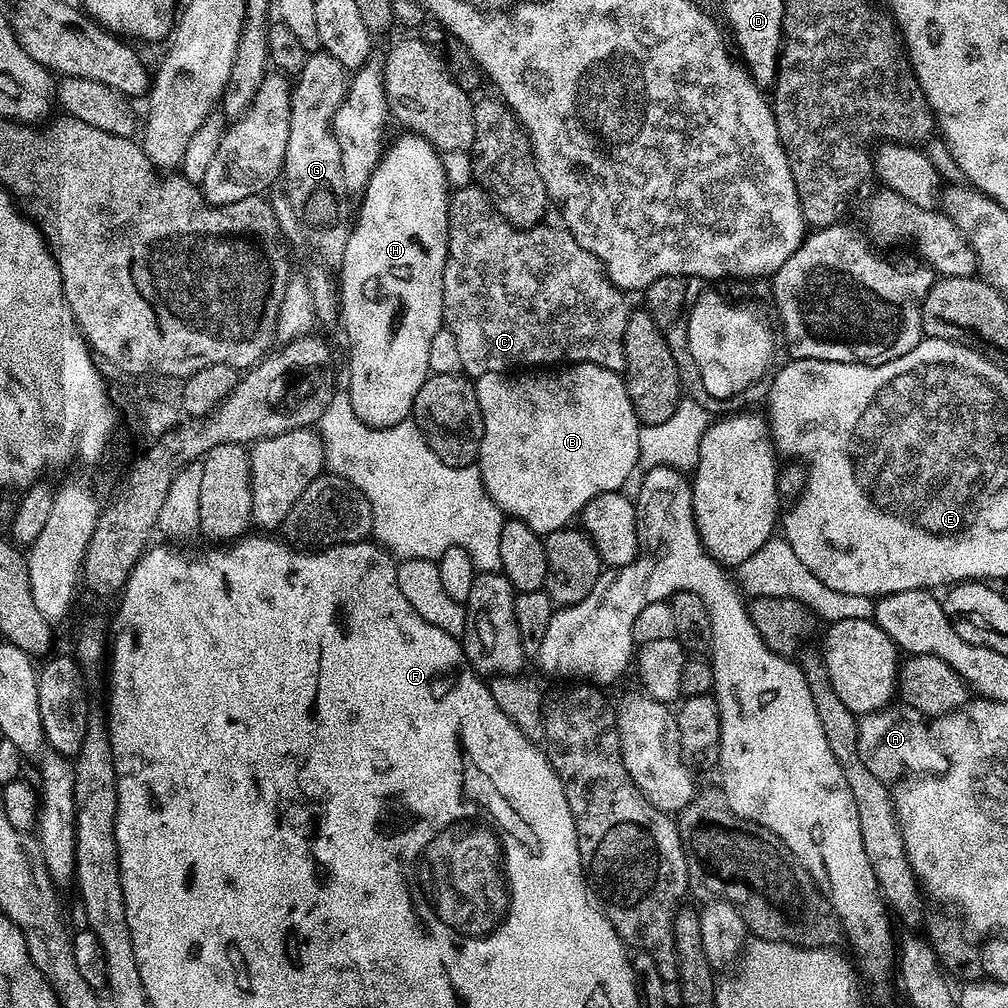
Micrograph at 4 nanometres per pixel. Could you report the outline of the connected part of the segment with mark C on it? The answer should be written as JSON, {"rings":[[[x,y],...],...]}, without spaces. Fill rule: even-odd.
{"rings":[[[467,186],[455,189],[448,202],[448,257],[446,270],[442,278],[442,310],[444,311],[443,327],[454,334],[458,341],[458,354],[462,358],[460,367],[463,375],[475,378],[482,374],[495,372],[507,373],[509,370],[524,370],[527,364],[540,364],[536,366],[556,366],[561,362],[568,364],[597,364],[611,372],[623,373],[626,366],[626,350],[624,349],[624,335],[628,325],[630,305],[627,304],[625,293],[617,288],[616,284],[604,273],[604,263],[594,254],[590,254],[578,242],[567,228],[547,228],[547,223],[541,222],[534,228],[516,228],[488,200],[488,195],[478,186]]]}

